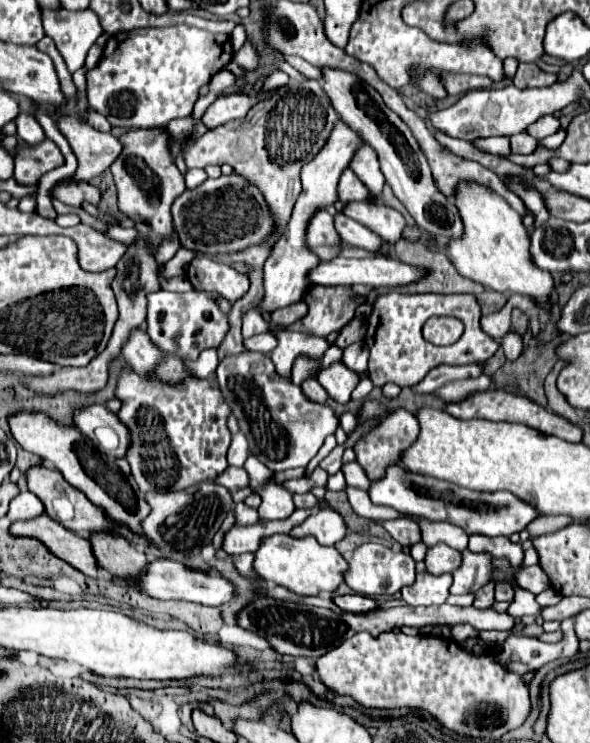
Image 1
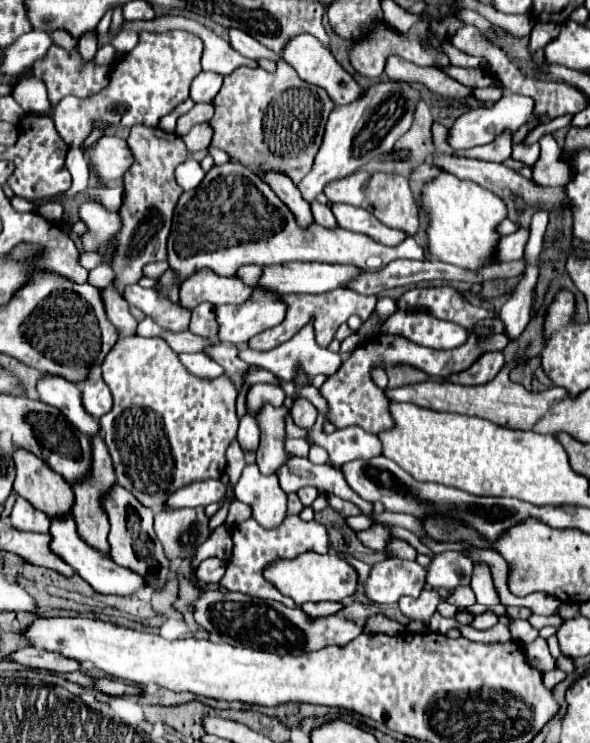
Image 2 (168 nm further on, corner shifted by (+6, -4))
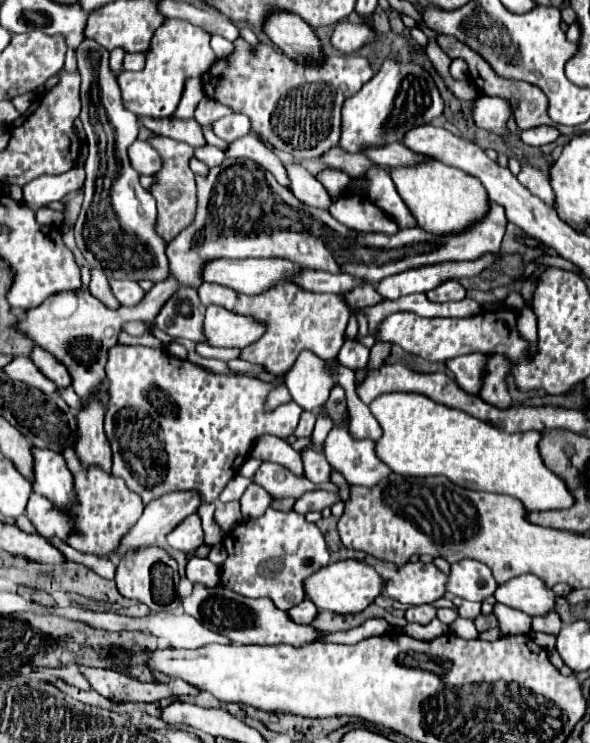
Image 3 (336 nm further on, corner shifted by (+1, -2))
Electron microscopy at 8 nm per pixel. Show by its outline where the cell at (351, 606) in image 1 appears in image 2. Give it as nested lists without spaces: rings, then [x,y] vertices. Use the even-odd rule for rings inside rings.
[[[321,601],[321,603],[305,603],[303,605],[303,611],[309,613],[311,617],[329,617],[329,615],[335,615],[343,609],[341,603],[335,603],[335,601]]]

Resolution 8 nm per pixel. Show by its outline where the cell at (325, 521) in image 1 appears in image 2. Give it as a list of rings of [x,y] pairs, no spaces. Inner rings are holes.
[[[289,515],[285,523],[281,523],[281,527],[275,527],[275,529],[263,529],[255,519],[247,519],[233,529],[233,555],[227,561],[227,571],[223,579],[219,581],[219,585],[227,587],[229,591],[239,591],[239,593],[261,597],[261,599],[275,599],[285,603],[287,607],[295,607],[295,603],[289,597],[285,597],[283,593],[277,593],[275,587],[269,585],[269,581],[265,581],[263,577],[265,563],[271,563],[273,559],[279,559],[279,557],[289,559],[293,555],[299,555],[301,551],[327,553],[327,549],[329,549],[327,529],[315,519],[303,521],[299,519],[299,515]]]

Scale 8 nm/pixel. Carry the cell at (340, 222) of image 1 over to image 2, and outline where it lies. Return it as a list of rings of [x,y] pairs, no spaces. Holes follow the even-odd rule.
[[[313,201],[311,207],[313,207],[313,217],[315,217],[315,221],[317,221],[321,227],[325,227],[325,229],[337,229],[337,227],[339,227],[335,215],[333,215],[331,209],[329,209],[329,205],[321,205],[321,203]]]

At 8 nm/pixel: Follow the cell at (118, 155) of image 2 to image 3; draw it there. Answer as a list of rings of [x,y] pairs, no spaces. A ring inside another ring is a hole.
[[[134,141],[134,145],[130,145],[130,163],[140,175],[152,175],[162,169],[162,157],[146,141]]]

